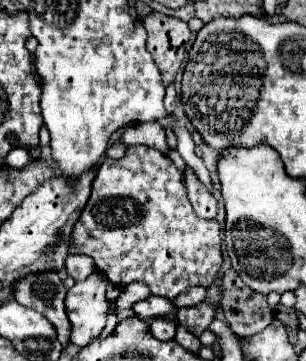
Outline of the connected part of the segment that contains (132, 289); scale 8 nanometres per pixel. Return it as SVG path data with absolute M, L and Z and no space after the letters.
M134 282L134 284L120 290L120 296L116 298L116 306L118 308L132 308L132 304L136 304L138 300L144 300L148 296L150 296L148 286L142 282Z

